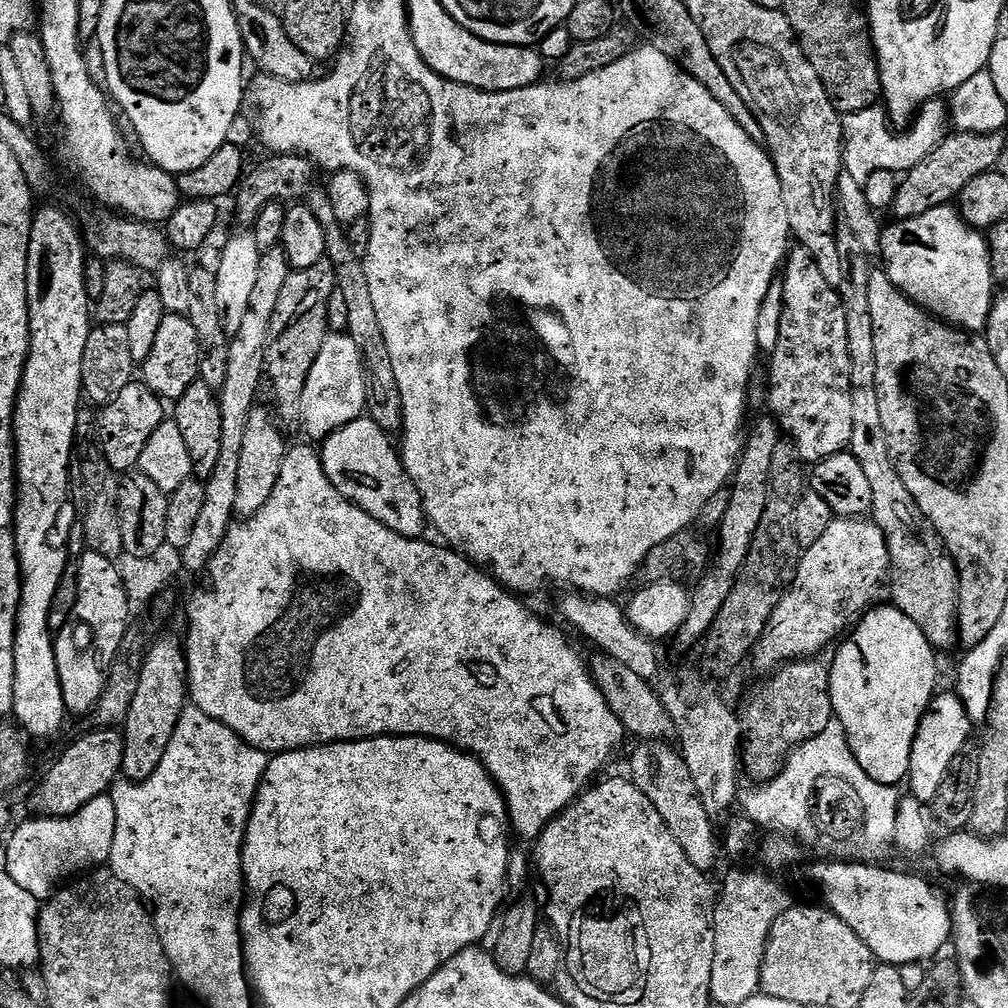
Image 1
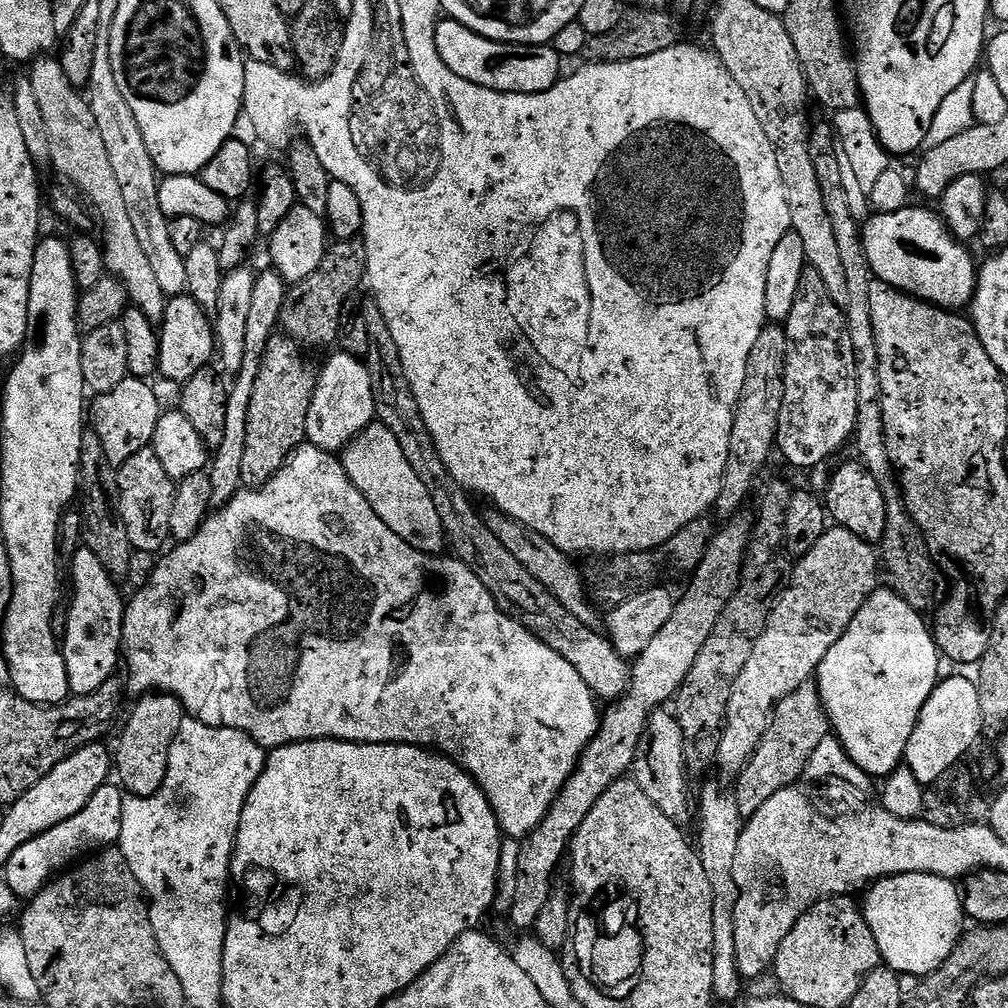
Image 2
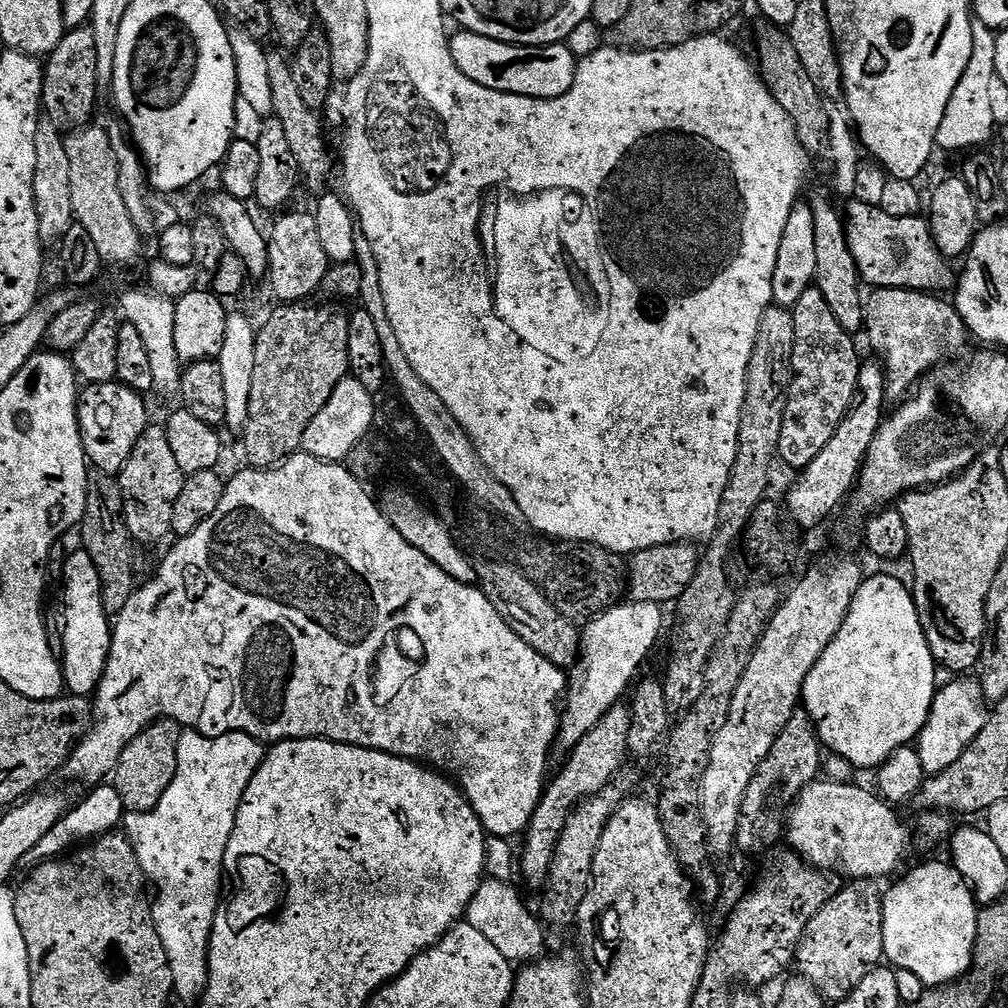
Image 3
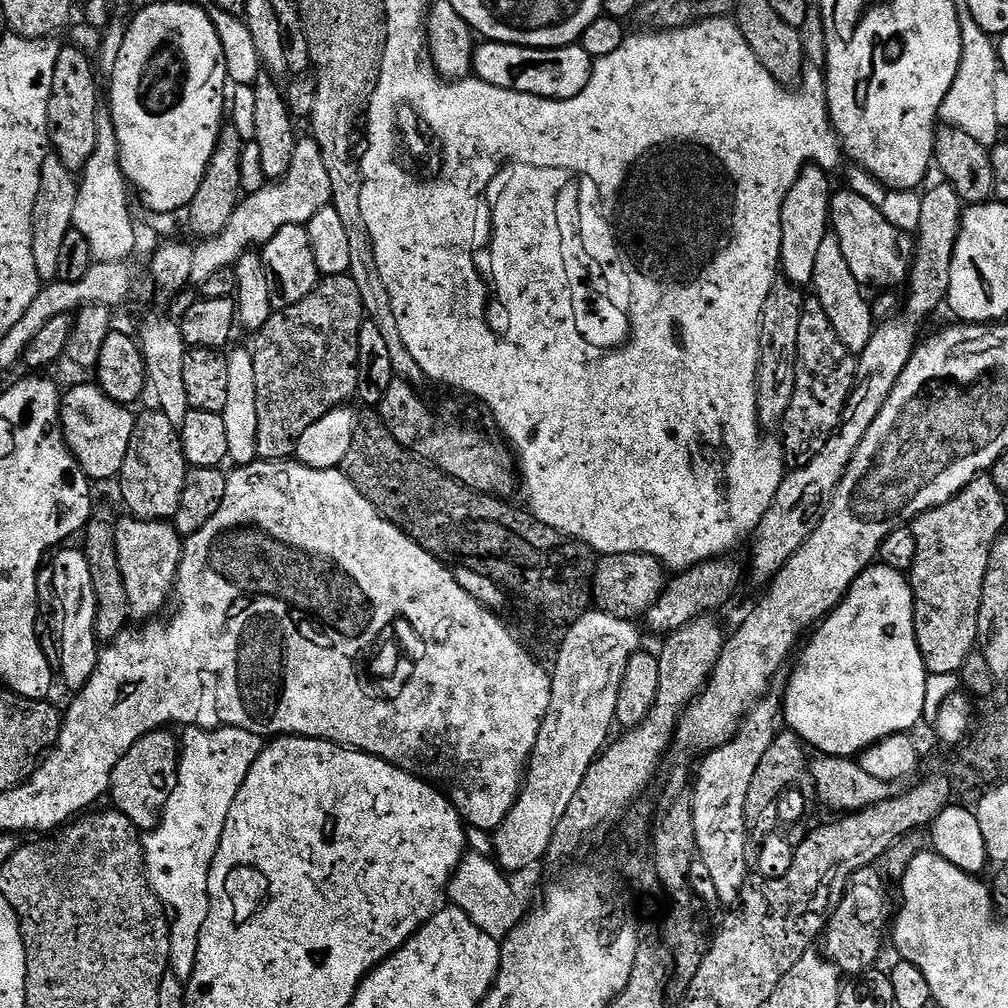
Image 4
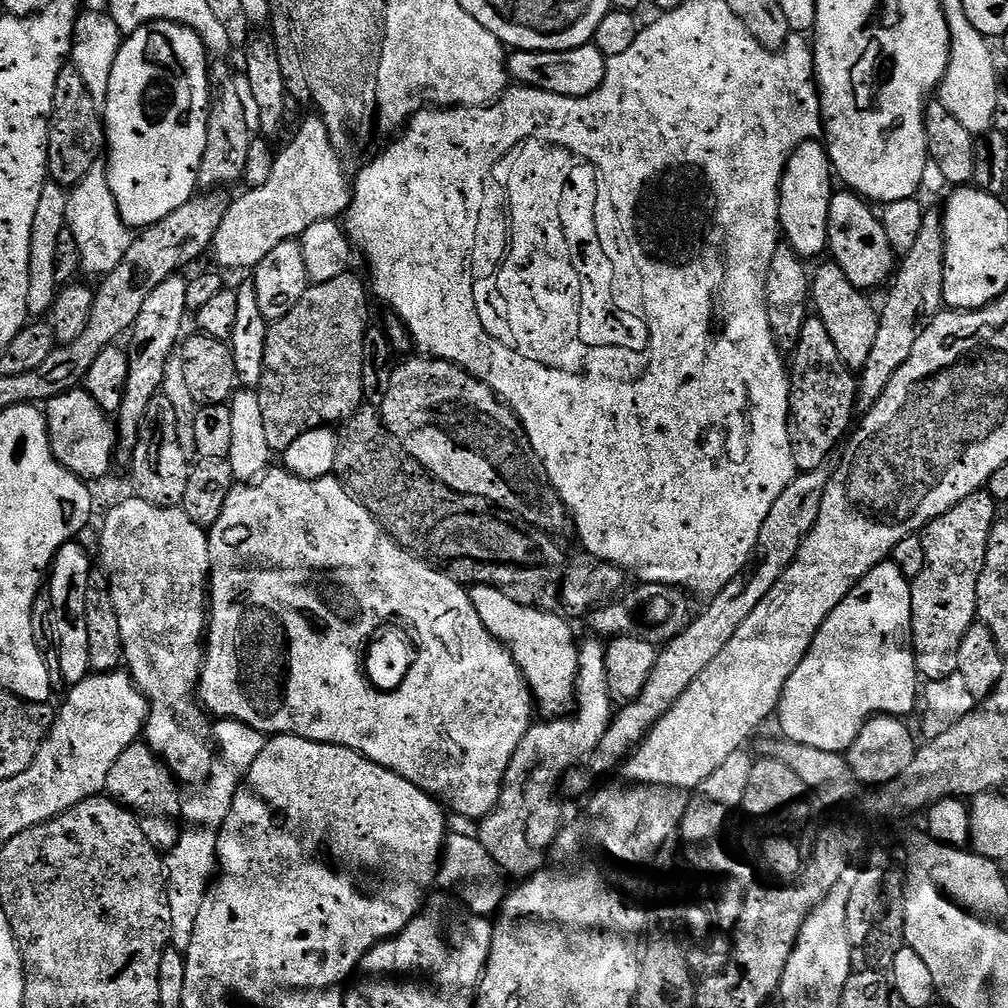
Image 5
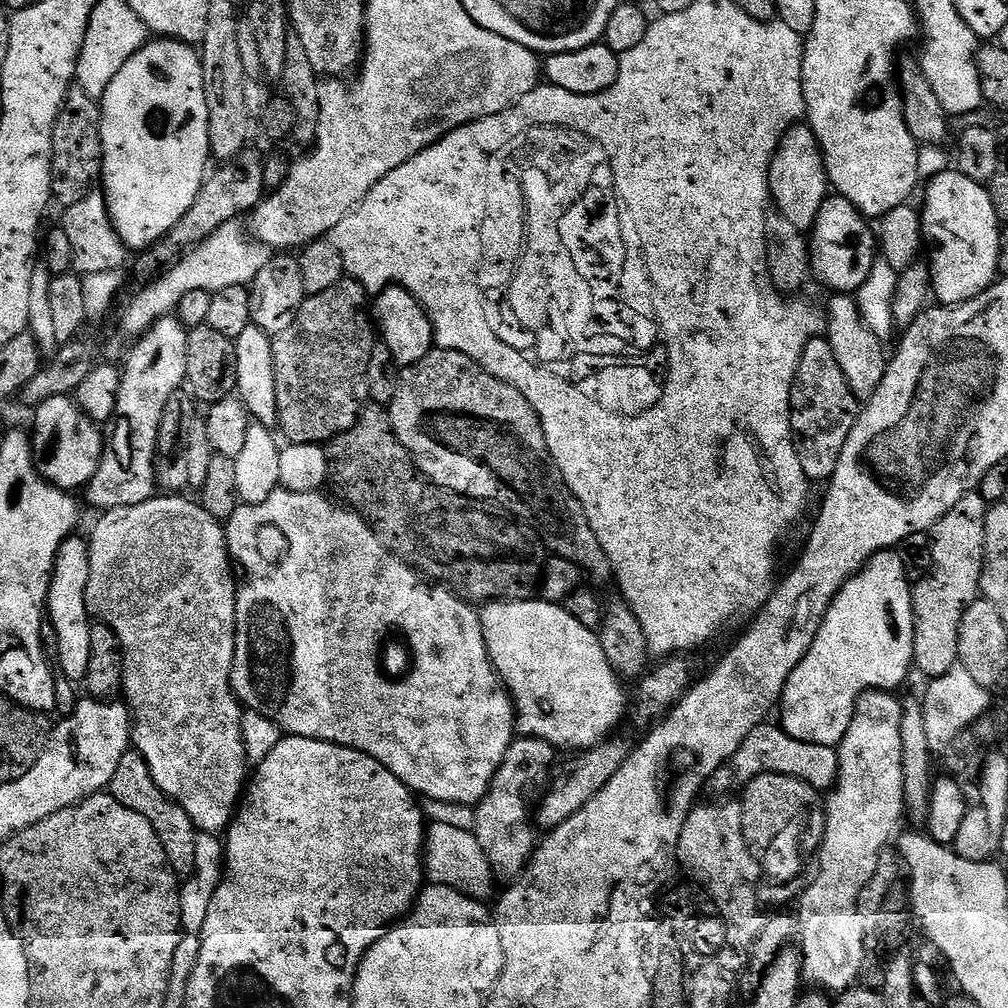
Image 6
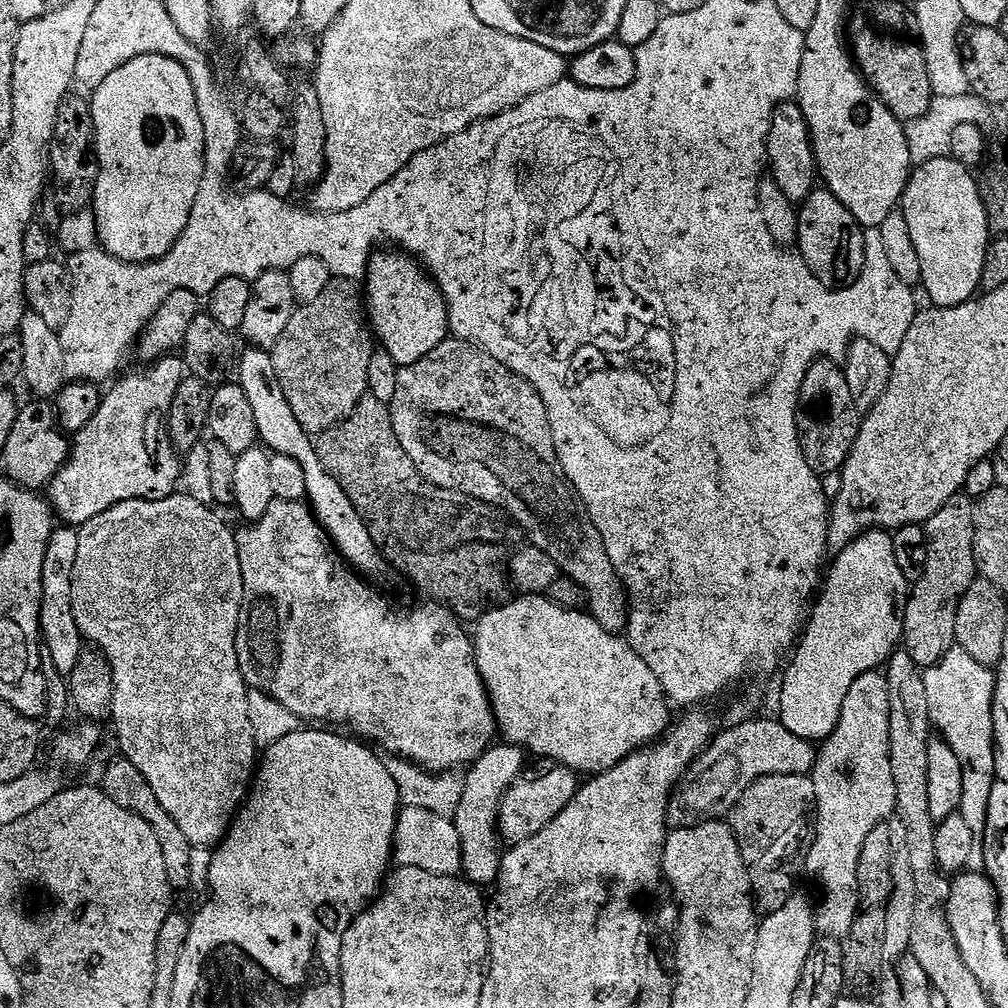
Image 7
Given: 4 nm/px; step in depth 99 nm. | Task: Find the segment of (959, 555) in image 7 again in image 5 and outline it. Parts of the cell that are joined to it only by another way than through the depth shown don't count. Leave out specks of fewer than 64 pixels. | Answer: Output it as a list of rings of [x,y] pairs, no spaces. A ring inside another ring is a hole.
[[[981,490],[970,494],[962,502],[958,502],[946,514],[934,518],[924,529],[922,539],[926,562],[922,566],[922,574],[911,581],[912,586],[912,653],[916,655],[916,671],[925,681],[941,680],[953,675],[958,666],[958,648],[963,636],[972,624],[977,623],[976,595],[978,594],[978,578],[984,568],[986,546],[990,538],[990,530],[997,519],[998,504]]]

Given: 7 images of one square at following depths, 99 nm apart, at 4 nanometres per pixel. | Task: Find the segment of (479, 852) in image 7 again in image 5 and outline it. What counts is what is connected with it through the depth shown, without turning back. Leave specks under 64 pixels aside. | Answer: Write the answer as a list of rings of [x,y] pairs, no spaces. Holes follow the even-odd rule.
[[[590,639],[579,645],[574,697],[576,716],[565,714],[541,719],[541,724],[540,721],[533,723],[522,742],[518,742],[514,758],[510,758],[504,789],[495,810],[479,821],[482,846],[489,851],[501,872],[509,877],[527,878],[544,866],[552,843],[562,827],[558,789],[564,776],[598,747],[602,734],[606,734],[608,724],[612,721],[614,701],[606,682],[605,645],[599,639]]]

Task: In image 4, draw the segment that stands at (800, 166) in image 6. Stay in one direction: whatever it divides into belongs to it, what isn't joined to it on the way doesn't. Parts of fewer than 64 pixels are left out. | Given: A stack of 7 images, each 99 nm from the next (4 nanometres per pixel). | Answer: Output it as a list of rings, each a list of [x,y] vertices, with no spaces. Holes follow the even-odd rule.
[[[806,166],[798,174],[794,186],[782,202],[782,250],[780,268],[783,279],[797,286],[811,285],[814,278],[814,261],[818,259],[818,246],[822,238],[830,235],[830,217],[828,206],[832,199],[834,185],[828,181],[829,173],[825,169]]]

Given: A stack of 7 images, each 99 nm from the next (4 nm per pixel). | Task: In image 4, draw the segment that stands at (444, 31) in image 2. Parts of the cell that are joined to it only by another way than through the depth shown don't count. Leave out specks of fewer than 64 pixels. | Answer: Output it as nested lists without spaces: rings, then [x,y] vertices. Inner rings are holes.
[[[484,42],[481,45],[472,53],[472,72],[475,79],[490,86],[541,96],[547,100],[569,100],[582,94],[582,90],[586,90],[586,82],[590,82],[594,61],[579,43],[561,48],[523,48],[521,44],[495,42]]]

